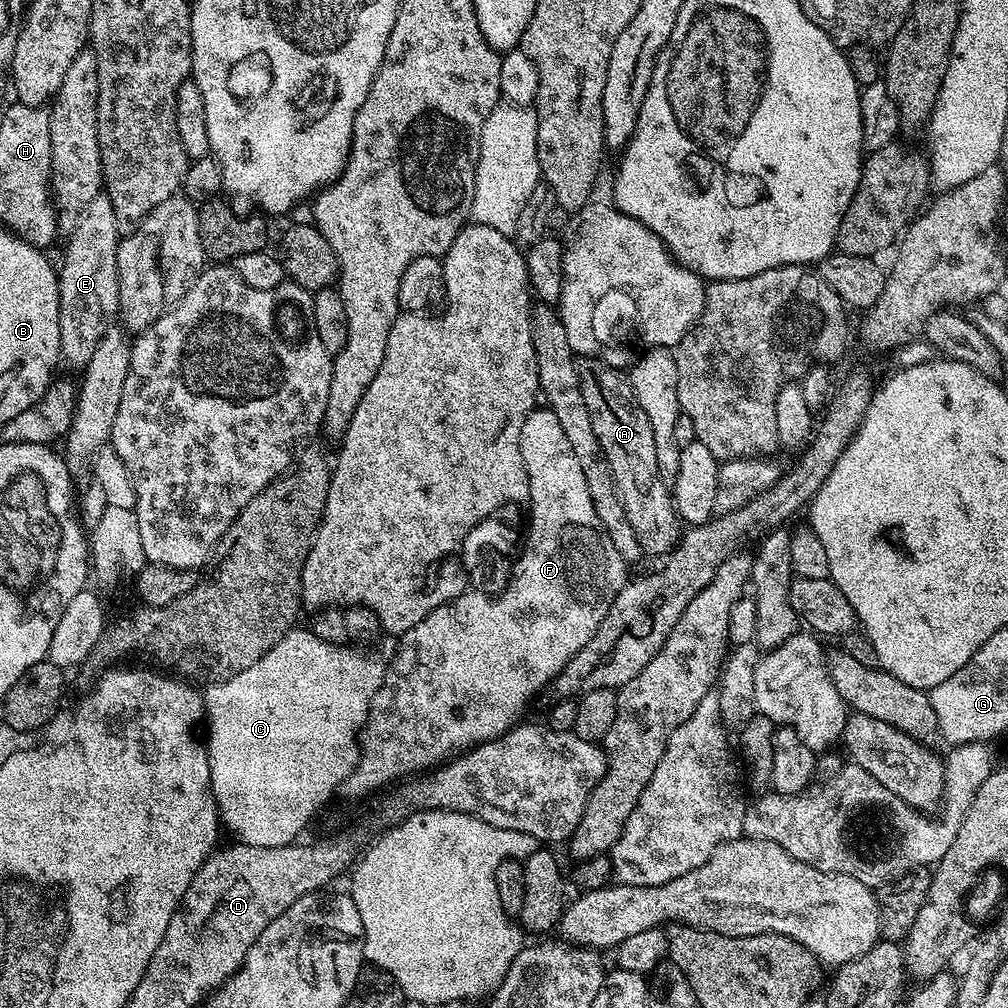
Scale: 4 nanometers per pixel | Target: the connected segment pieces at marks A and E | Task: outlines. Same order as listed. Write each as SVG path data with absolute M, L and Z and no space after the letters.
M607 366L597 369L596 373L585 371L581 375L582 398L586 398L590 422L594 422L594 434L598 434L598 442L608 458L608 468L612 472L616 491L620 493L626 518L630 526L634 526L640 547L645 553L671 553L680 543L682 521L676 515L676 505L672 503L669 485L658 470L650 418L646 418L646 414L642 414L642 406L630 398L629 385L617 369Z
M99 194L75 217L76 225L64 248L64 265L58 275L58 334L63 363L82 370L90 362L102 334L120 310L120 283L116 273L116 251L122 232L116 229L118 217L110 198Z

